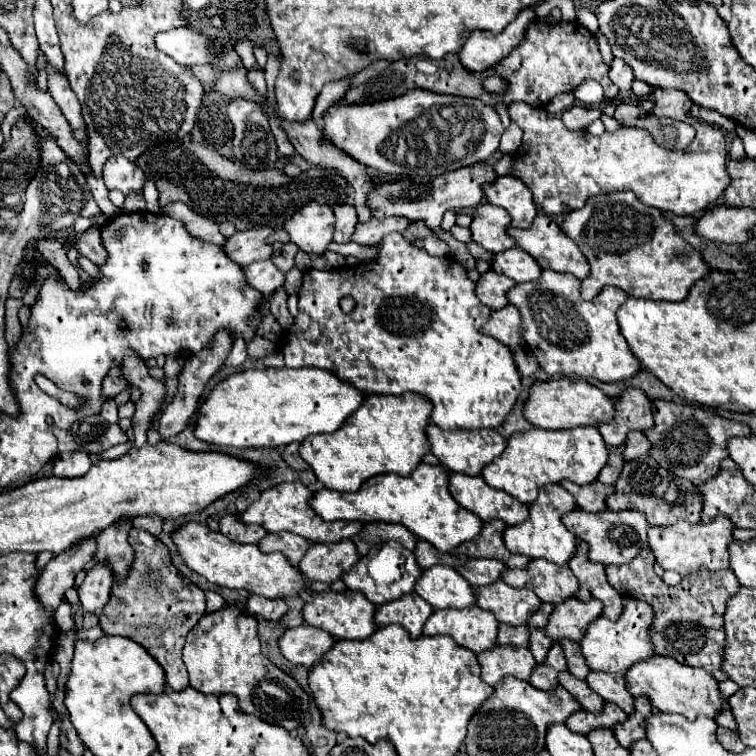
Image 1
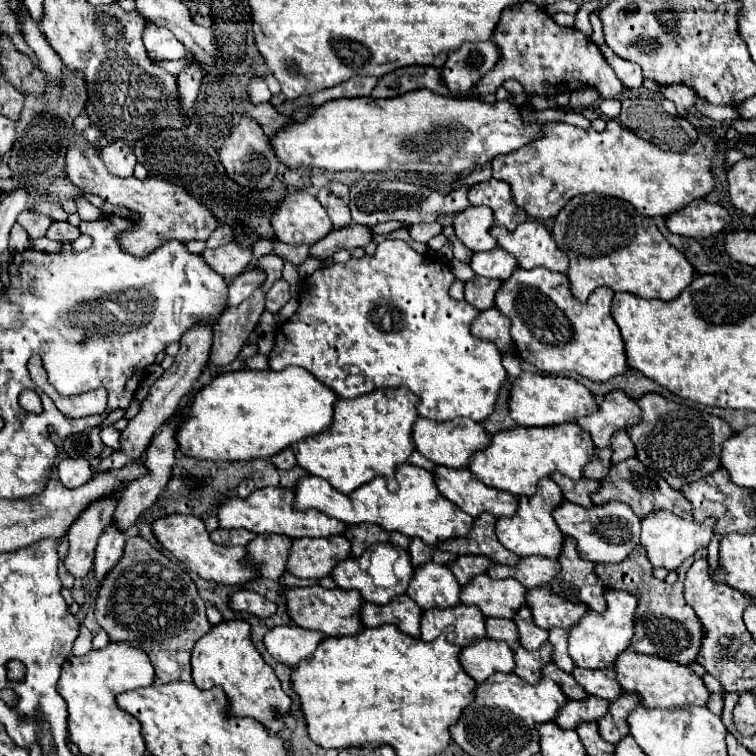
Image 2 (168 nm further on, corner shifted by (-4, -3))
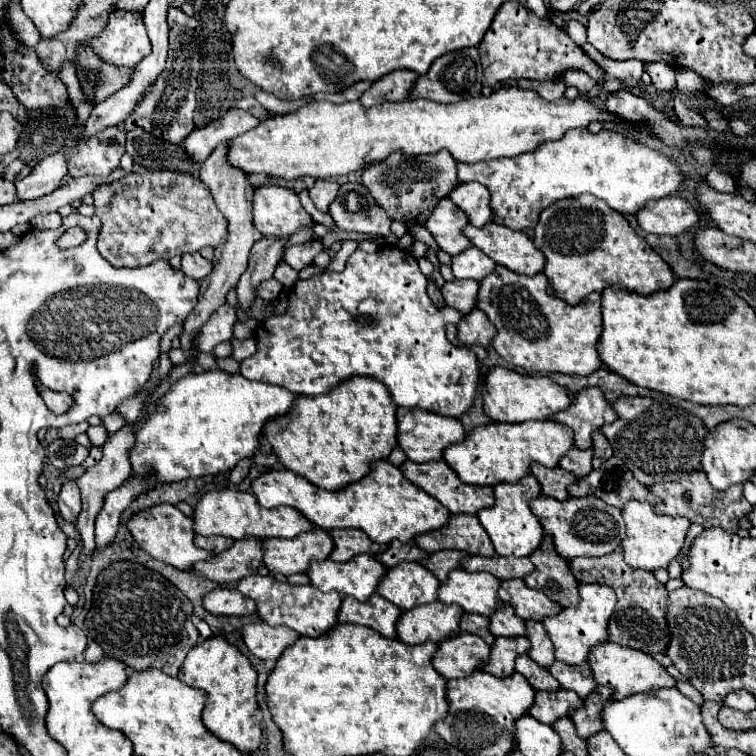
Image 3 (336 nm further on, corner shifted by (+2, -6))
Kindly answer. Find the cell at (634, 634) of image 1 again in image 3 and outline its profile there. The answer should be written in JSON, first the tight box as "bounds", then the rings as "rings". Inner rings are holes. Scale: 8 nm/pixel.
{"bounds":[543,584,617,666],"rings":[[[581,584],[579,592],[581,592],[579,606],[567,606],[557,616],[549,616],[543,620],[545,630],[549,632],[549,638],[555,646],[555,658],[573,666],[587,662],[591,648],[609,640],[609,616],[615,612],[617,604],[613,588],[603,584]]]}

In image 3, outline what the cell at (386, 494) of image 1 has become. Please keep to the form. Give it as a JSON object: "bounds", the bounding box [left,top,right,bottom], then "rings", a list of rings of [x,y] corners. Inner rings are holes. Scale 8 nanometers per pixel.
{"bounds":[253,460,451,544],"rings":[[[387,460],[373,462],[369,476],[337,492],[321,490],[307,482],[301,474],[293,474],[291,470],[265,472],[263,476],[253,480],[253,492],[263,508],[291,506],[319,528],[359,528],[379,544],[389,544],[393,540],[411,542],[423,532],[445,528],[451,518],[451,512],[439,500],[433,500],[433,496],[409,482],[403,472]]]}

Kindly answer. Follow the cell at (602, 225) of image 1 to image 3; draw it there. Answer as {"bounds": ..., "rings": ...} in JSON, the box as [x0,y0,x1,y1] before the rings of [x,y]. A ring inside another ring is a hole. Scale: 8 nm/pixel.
{"bounds":[533,196,677,306],"rings":[[[595,196],[565,198],[551,204],[541,212],[533,238],[547,258],[543,272],[549,278],[551,292],[571,306],[607,286],[621,284],[635,294],[649,296],[671,288],[677,280],[669,264],[631,228],[627,218]]]}

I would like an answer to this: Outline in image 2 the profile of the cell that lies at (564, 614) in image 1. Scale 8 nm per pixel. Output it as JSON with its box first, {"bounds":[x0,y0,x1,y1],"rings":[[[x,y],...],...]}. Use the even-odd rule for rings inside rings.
{"bounds":[525,585,587,629],"rings":[[[543,585],[529,589],[525,603],[531,609],[535,625],[539,625],[541,629],[549,629],[553,625],[561,629],[571,629],[587,611],[585,605],[565,601]]]}

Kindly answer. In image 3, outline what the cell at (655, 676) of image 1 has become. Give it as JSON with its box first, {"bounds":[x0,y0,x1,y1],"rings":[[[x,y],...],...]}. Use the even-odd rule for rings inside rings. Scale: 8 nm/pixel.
{"bounds":[589,642,677,700],"rings":[[[605,642],[597,648],[593,648],[593,652],[589,654],[589,666],[593,670],[597,684],[613,688],[615,690],[613,696],[617,700],[623,700],[623,698],[639,694],[639,692],[655,692],[659,688],[677,686],[677,680],[653,656],[639,652],[639,650],[631,650],[631,648],[621,648],[619,644],[613,644],[613,642]]]}

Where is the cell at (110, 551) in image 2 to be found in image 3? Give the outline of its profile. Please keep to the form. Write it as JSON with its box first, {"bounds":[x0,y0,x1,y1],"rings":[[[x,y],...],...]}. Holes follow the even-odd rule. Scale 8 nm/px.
{"bounds":[95,370,299,550],"rings":[[[223,370],[189,374],[177,380],[157,404],[157,412],[149,416],[145,424],[139,424],[137,442],[131,452],[133,476],[119,490],[105,496],[105,506],[95,520],[97,548],[101,550],[115,540],[121,512],[143,490],[189,476],[199,478],[227,472],[241,460],[253,460],[261,450],[263,426],[273,418],[287,416],[297,398],[299,394],[289,392],[279,384],[247,380],[241,374],[229,374]],[[149,466],[155,468],[155,474],[151,480],[143,480]]]}

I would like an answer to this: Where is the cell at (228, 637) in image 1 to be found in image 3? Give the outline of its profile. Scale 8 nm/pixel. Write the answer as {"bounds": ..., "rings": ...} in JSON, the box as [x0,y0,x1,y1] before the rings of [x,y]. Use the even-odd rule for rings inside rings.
{"bounds":[179,636,261,752],"rings":[[[211,636],[197,644],[189,656],[185,658],[185,664],[181,666],[179,680],[191,688],[203,688],[207,692],[207,704],[203,708],[203,724],[209,732],[213,732],[217,738],[235,744],[243,752],[255,752],[261,744],[261,724],[255,720],[257,712],[257,670],[253,670],[247,656],[243,656],[231,642],[225,640],[225,636]]]}

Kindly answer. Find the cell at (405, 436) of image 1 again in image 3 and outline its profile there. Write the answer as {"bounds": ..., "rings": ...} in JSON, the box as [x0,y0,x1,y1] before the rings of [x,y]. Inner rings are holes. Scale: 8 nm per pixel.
{"bounds":[263,376,397,490],"rings":[[[359,376],[341,384],[329,394],[321,396],[299,396],[293,410],[279,420],[269,420],[263,436],[271,442],[275,454],[287,470],[293,470],[307,478],[311,484],[323,490],[341,490],[353,482],[365,478],[375,460],[387,460],[391,450],[397,446],[397,404],[391,400],[391,392],[385,384]]]}

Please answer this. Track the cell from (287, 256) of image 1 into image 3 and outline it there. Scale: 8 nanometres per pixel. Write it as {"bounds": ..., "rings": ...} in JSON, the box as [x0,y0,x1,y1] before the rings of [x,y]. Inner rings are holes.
{"bounds":[257,278,283,302],"rings":[[[271,278],[271,280],[265,280],[265,282],[259,284],[257,296],[259,296],[259,298],[265,298],[265,300],[269,300],[269,302],[273,302],[273,300],[279,296],[281,288],[283,288],[281,282],[275,280],[275,278]]]}

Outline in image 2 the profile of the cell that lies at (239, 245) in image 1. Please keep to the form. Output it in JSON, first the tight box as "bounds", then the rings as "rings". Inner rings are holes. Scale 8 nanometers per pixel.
{"bounds":[203,243,251,279],"rings":[[[229,243],[219,249],[205,249],[203,261],[225,279],[235,279],[251,261],[251,249],[243,249],[237,243]]]}

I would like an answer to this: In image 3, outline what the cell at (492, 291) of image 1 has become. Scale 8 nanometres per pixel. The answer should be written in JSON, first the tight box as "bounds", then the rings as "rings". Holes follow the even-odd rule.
{"bounds":[441,280,479,314],"rings":[[[453,280],[453,282],[445,282],[441,292],[443,292],[443,298],[445,298],[447,306],[453,306],[453,308],[461,310],[463,314],[467,314],[477,304],[479,282],[477,280]]]}

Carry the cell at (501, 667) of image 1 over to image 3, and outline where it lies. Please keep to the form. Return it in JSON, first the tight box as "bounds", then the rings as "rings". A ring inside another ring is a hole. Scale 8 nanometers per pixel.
{"bounds":[433,634,491,680],"rings":[[[459,634],[439,644],[439,650],[433,658],[433,666],[447,680],[471,676],[481,670],[491,656],[491,646],[483,638],[473,634]]]}

